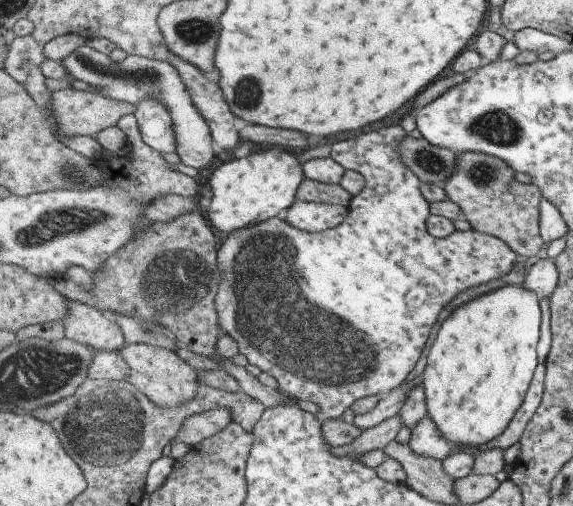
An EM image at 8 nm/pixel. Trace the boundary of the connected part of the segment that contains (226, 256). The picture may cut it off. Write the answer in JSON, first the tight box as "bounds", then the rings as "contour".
{"bounds":[215,124,516,423],"contour":[[[398,124],[393,127],[383,127],[380,131],[372,131],[368,133],[362,133],[356,137],[344,139],[342,141],[337,141],[332,145],[332,151],[330,157],[334,158],[342,167],[345,167],[346,170],[356,170],[360,172],[367,181],[365,188],[357,195],[353,196],[351,205],[349,207],[350,213],[347,215],[347,218],[344,222],[339,223],[338,227],[333,227],[331,230],[326,230],[323,232],[307,232],[295,228],[284,216],[276,216],[275,218],[268,218],[266,221],[243,227],[243,229],[232,231],[231,234],[228,234],[220,243],[219,246],[219,268],[221,269],[221,275],[223,276],[223,282],[221,283],[219,294],[215,299],[217,305],[217,311],[219,312],[219,324],[222,327],[223,333],[228,333],[239,343],[239,351],[244,354],[249,360],[250,363],[258,365],[263,371],[268,372],[272,377],[274,377],[278,383],[278,387],[286,391],[290,395],[296,397],[297,399],[302,399],[306,401],[311,401],[317,405],[319,412],[316,413],[316,417],[322,423],[327,422],[328,420],[338,420],[340,417],[346,413],[346,411],[352,411],[352,404],[358,402],[359,399],[377,395],[379,397],[385,397],[394,391],[397,387],[402,386],[402,383],[406,381],[406,377],[414,371],[414,367],[418,365],[418,361],[422,359],[422,353],[426,349],[426,343],[428,343],[428,337],[430,337],[430,331],[432,331],[432,325],[436,325],[438,317],[440,317],[440,311],[462,291],[466,291],[468,287],[476,287],[481,283],[488,283],[496,277],[502,277],[504,273],[508,273],[514,263],[516,263],[516,252],[504,241],[498,239],[496,236],[491,236],[490,234],[483,234],[482,232],[477,232],[476,230],[470,227],[466,231],[456,230],[454,233],[451,233],[447,238],[438,238],[433,236],[431,232],[428,231],[428,218],[431,217],[431,203],[427,200],[427,197],[423,194],[422,181],[421,179],[403,162],[402,151],[399,149],[402,146],[403,139],[407,138],[408,132]]]}

